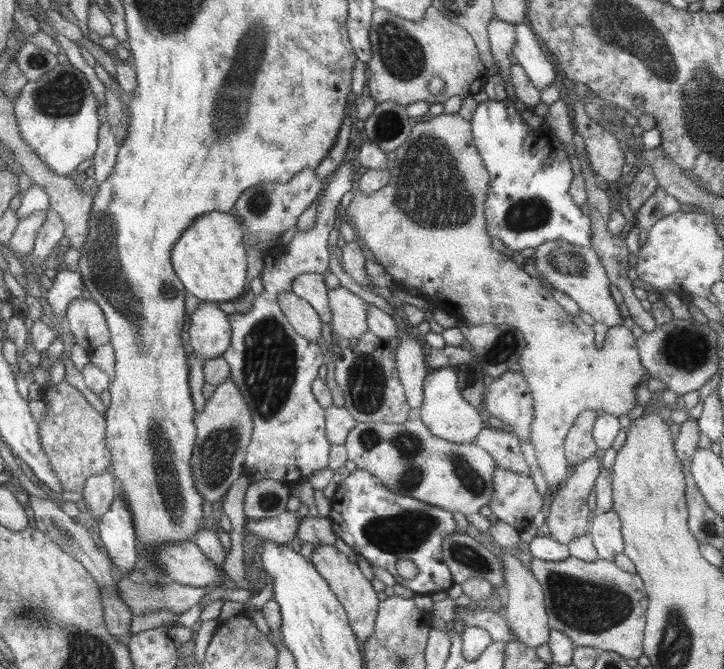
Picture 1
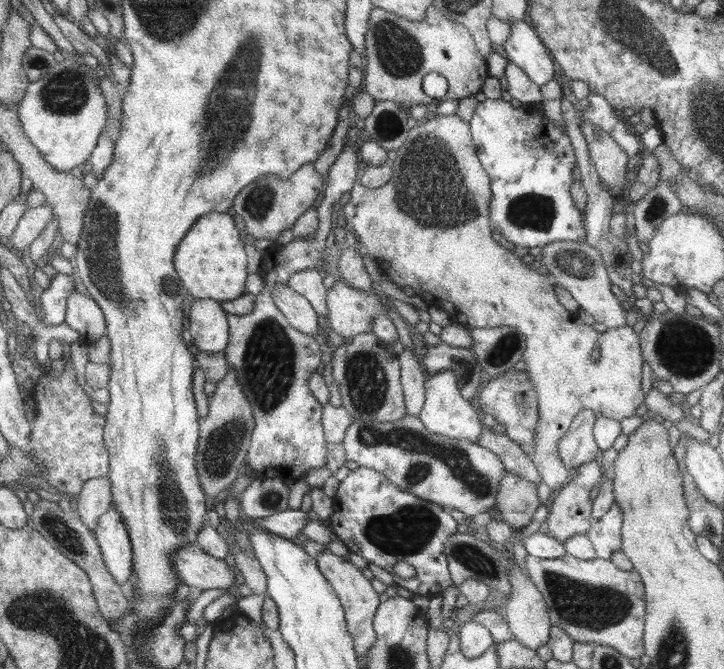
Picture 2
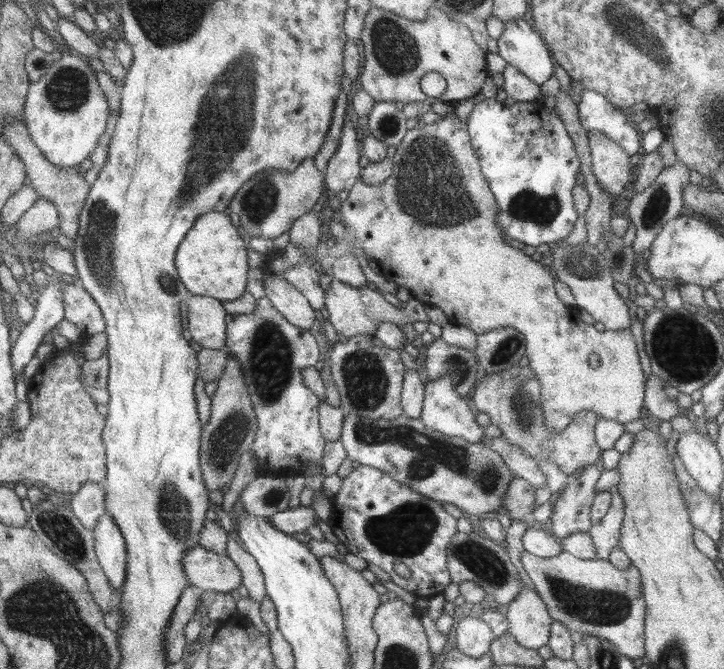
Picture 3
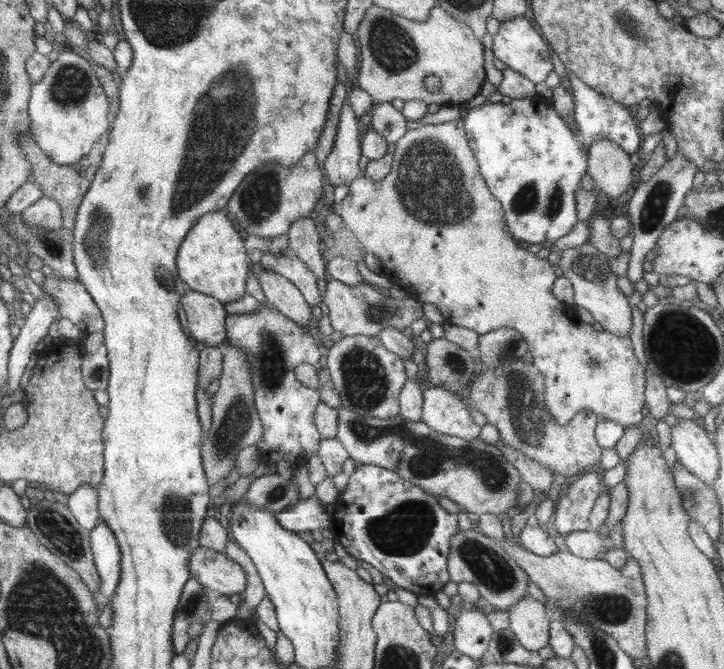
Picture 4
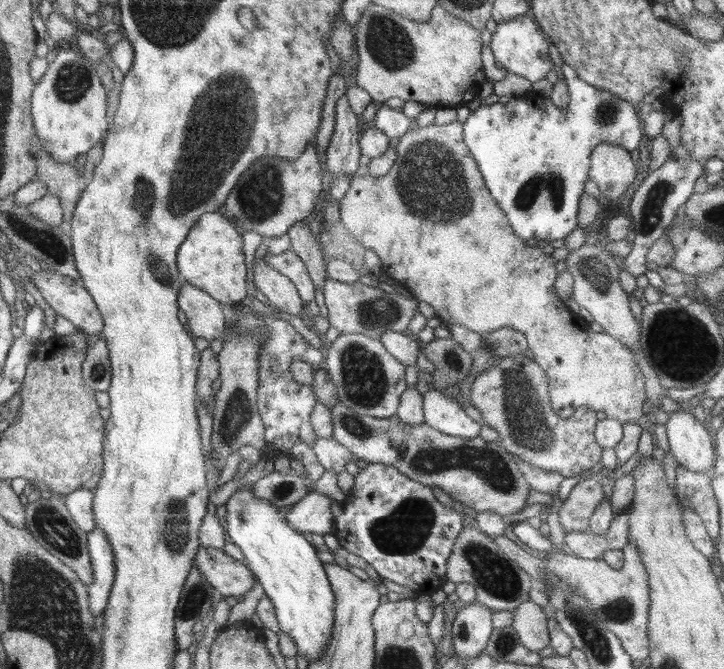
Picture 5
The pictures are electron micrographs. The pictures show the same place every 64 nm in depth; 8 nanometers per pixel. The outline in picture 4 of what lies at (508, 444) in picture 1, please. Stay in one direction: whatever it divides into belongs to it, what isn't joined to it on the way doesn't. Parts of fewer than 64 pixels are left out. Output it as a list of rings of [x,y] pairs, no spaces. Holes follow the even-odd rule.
[[[500,441],[496,446],[501,448],[502,453],[513,467],[518,469],[522,481],[526,482],[534,491],[548,493],[553,488],[555,474],[551,470],[543,468],[540,464],[534,462],[534,460],[528,459],[524,454],[506,447]]]

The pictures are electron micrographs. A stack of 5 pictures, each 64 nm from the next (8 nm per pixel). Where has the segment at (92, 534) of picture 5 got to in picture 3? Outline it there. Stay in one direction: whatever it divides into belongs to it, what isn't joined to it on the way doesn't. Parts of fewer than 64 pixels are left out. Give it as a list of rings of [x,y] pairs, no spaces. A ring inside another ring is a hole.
[[[104,512],[91,531],[94,553],[100,569],[104,570],[110,588],[114,592],[121,590],[126,579],[126,550],[122,532],[108,512]]]

